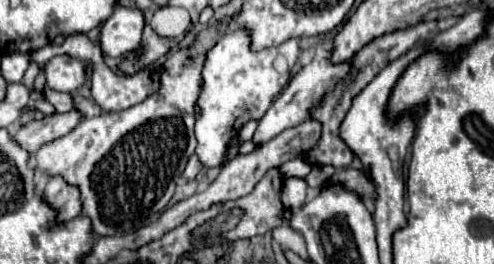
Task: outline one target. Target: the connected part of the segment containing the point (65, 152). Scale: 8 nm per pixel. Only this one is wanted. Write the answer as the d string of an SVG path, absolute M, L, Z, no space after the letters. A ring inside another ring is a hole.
M217 25L201 31L201 35L193 45L175 51L163 65L161 89L149 99L145 99L143 103L133 105L125 111L105 113L93 119L85 119L71 133L43 145L37 151L35 159L37 159L39 171L43 171L49 177L61 175L69 185L75 185L79 189L81 201L83 201L81 215L91 219L93 235L115 237L115 235L133 233L145 223L145 219L159 213L173 197L177 179L183 173L197 145L193 135L193 125L195 125L193 107L197 103L197 95L201 89L201 67L205 61L205 53L215 45L215 37L217 37ZM105 157L107 157L107 167L99 167L99 163Z

